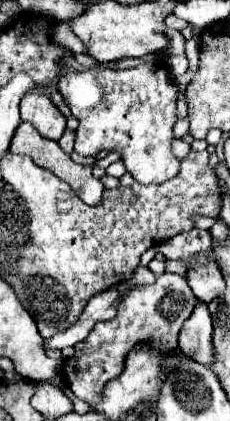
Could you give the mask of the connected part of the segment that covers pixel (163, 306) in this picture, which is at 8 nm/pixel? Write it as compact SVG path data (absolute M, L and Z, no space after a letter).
M163 273L153 285L131 289L129 295L125 295L119 303L115 319L97 323L87 339L75 345L75 355L63 361L63 381L79 399L87 401L89 405L99 403L103 387L123 373L125 357L135 345L151 341L153 347L159 351L173 351L177 347L179 329L191 315L193 307L195 295L187 279L175 273Z

